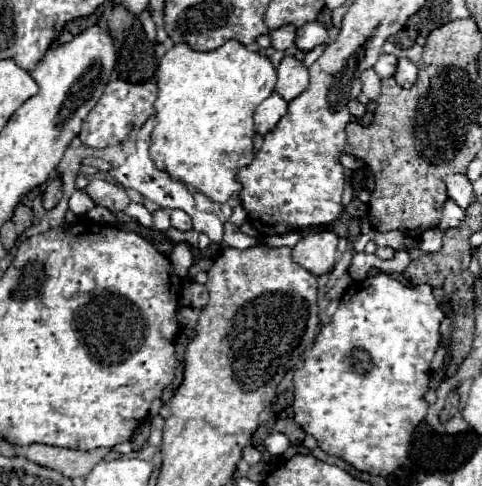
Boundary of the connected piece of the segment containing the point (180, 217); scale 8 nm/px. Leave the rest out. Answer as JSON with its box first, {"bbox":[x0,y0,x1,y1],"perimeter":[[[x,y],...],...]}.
{"bbox":[171,210,191,230],"perimeter":[[[171,210],[171,226],[177,230],[191,230],[191,218],[183,210]]]}

